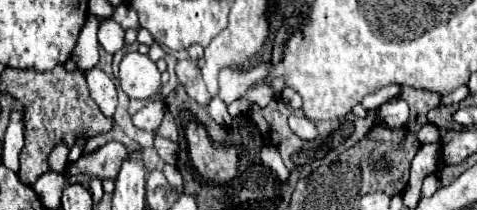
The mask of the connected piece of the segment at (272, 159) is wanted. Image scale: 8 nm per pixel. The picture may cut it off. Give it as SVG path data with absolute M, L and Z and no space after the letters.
M265 145L265 147L261 149L261 161L263 161L265 165L269 165L269 167L277 173L277 177L279 177L281 181L287 181L287 179L289 179L289 169L283 165L283 161L281 161L281 157L279 157L279 151L277 151L275 147Z

